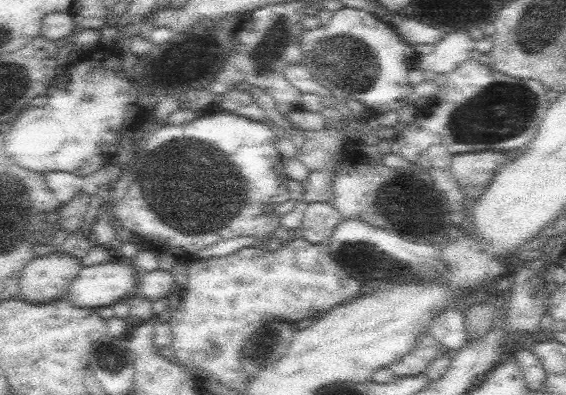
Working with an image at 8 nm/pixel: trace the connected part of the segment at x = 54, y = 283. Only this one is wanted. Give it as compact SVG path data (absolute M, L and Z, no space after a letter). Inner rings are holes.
M64 252L36 255L22 270L18 299L30 304L48 304L60 300L65 297L82 268L81 259Z

